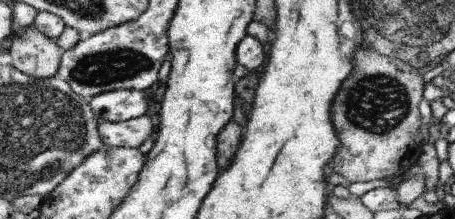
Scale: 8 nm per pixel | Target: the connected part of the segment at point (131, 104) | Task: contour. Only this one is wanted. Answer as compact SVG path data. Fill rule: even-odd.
M118 89L93 96L88 103L98 119L118 122L144 115L148 101L150 95L142 91Z

